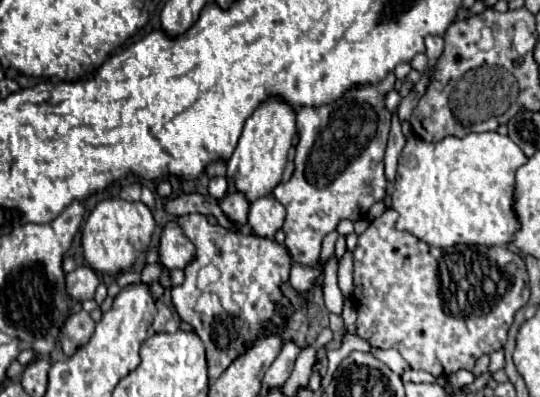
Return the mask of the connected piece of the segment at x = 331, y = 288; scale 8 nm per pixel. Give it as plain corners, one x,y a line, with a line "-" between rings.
332,257
324,271
326,271
326,277
324,277
324,301
326,301
326,309
330,313
342,313
342,303
344,303
344,297
338,289
338,283
336,283
336,269
338,269
338,261

